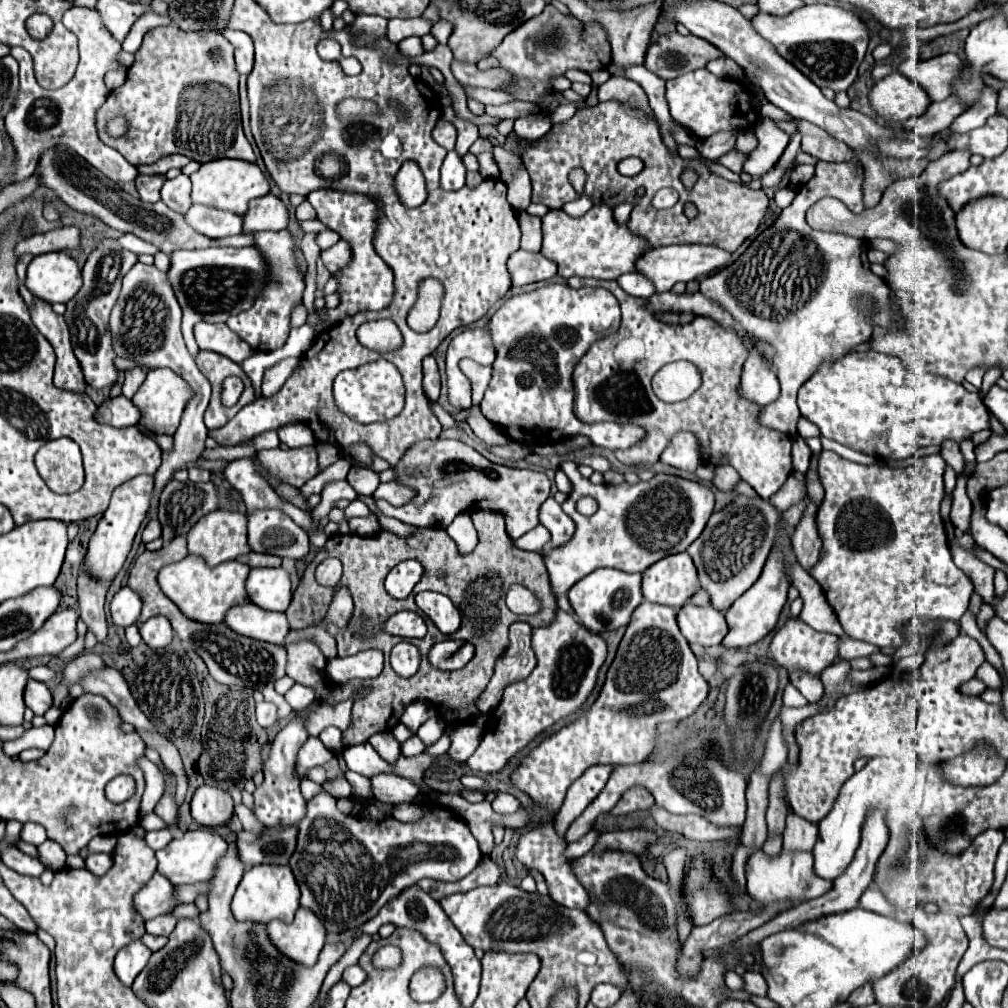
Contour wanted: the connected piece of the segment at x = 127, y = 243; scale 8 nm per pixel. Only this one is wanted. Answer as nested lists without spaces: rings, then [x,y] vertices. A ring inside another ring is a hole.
[[[122,235],[122,237],[118,237],[116,241],[122,243],[122,249],[128,249],[128,251],[132,251],[132,253],[136,253],[136,255],[140,255],[140,253],[150,253],[150,255],[154,255],[154,253],[158,251],[158,249],[154,249],[154,245],[142,241],[142,239],[134,237],[134,235]]]

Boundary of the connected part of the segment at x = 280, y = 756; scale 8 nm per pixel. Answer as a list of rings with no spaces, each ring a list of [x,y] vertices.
[[[298,711],[296,717],[278,731],[278,735],[272,741],[270,755],[264,763],[264,783],[256,787],[254,791],[254,815],[264,827],[274,827],[274,825],[294,825],[306,815],[306,801],[300,795],[300,777],[296,773],[296,759],[298,759],[298,749],[300,745],[308,739],[308,733],[300,721],[304,713]]]

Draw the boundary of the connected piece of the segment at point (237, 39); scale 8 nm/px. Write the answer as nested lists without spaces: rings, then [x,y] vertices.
[[[226,29],[224,37],[234,45],[234,57],[236,57],[236,69],[242,75],[248,75],[250,69],[254,67],[254,43],[252,39],[242,33],[242,31],[234,31],[234,29]]]

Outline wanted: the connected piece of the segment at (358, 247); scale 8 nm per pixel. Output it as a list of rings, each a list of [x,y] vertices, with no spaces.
[[[318,189],[308,195],[308,201],[318,213],[318,219],[334,229],[342,239],[352,245],[352,261],[350,265],[336,273],[340,285],[340,305],[336,309],[320,309],[316,311],[320,323],[332,327],[346,317],[352,317],[360,311],[382,311],[394,299],[394,277],[388,265],[382,263],[378,253],[374,251],[374,233],[378,225],[378,201],[370,195],[362,193],[342,193],[334,189]]]

